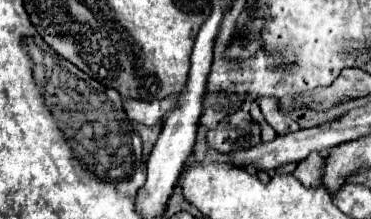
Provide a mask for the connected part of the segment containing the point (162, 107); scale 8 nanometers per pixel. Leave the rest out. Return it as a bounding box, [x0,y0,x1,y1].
[123,98,177,126]

